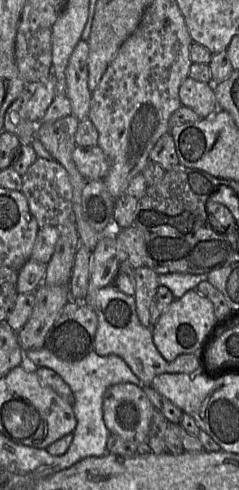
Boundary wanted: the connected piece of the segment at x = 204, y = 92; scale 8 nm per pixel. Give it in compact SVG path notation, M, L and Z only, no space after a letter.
M187 77L180 85L179 98L183 106L191 108L200 118L208 118L219 109L213 83Z

